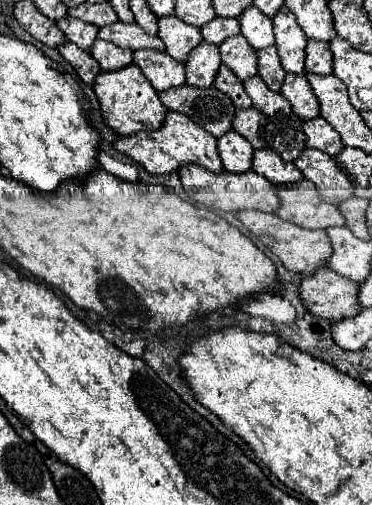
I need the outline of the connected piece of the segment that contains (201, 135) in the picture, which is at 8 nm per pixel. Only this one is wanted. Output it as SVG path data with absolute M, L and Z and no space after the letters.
M169 111L161 129L157 131L141 131L131 137L121 137L115 143L115 149L131 157L135 163L143 165L151 175L169 175L189 163L201 165L213 173L221 173L225 169L217 151L217 139L211 133L207 133L201 125L193 123L187 115L177 111Z

